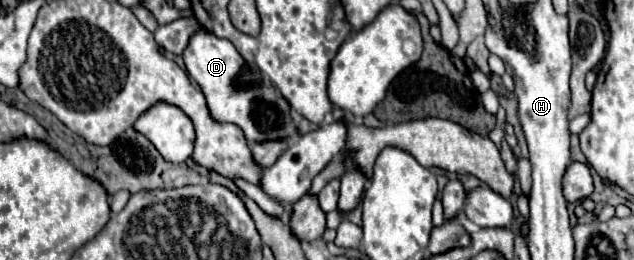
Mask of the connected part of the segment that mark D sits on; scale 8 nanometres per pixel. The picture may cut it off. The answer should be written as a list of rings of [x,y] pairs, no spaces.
[[[199,30],[197,34],[193,34],[189,46],[185,48],[183,60],[187,66],[187,74],[199,84],[201,92],[207,98],[209,116],[215,122],[229,122],[239,126],[249,144],[267,140],[287,140],[299,134],[289,102],[273,84],[239,84],[239,76],[243,72],[243,66],[247,66],[247,60],[229,40],[217,38],[207,30]]]

